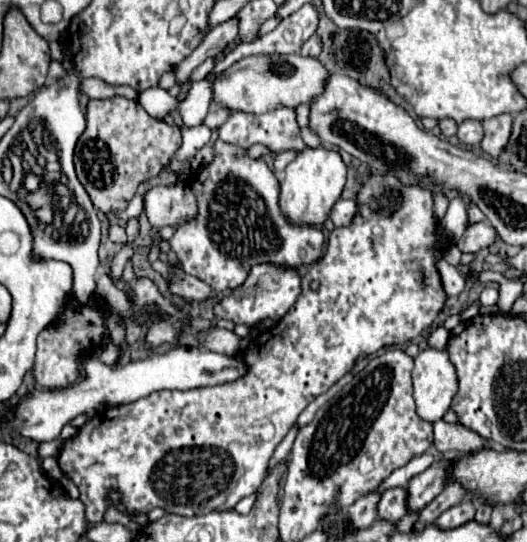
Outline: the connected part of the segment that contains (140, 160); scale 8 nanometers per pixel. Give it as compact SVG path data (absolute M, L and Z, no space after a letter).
M122 96L90 100L86 120L88 126L76 144L74 164L78 180L90 194L92 204L102 212L126 210L138 186L164 170L182 146L180 128L152 118L138 100Z

